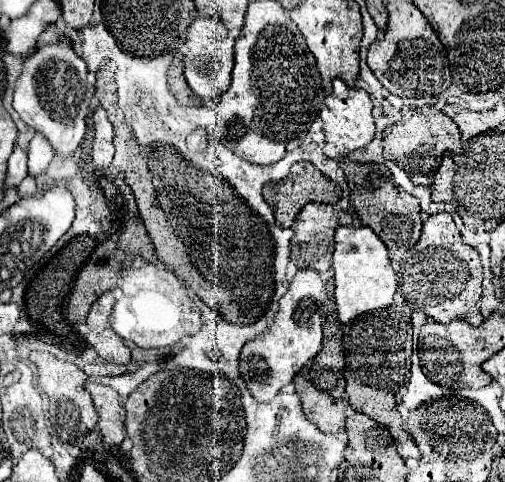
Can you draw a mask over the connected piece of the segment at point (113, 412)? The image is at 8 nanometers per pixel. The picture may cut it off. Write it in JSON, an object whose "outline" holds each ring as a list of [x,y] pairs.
{"outline":[[[89,382],[85,388],[91,392],[95,408],[99,412],[97,430],[101,432],[103,440],[107,444],[121,444],[127,432],[123,424],[123,408],[119,404],[119,394],[113,388],[95,382]]]}

